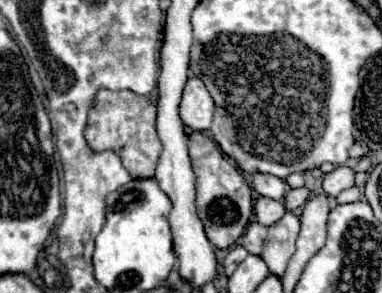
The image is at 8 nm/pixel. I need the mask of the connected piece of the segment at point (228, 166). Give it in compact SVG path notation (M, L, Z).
M203 132L189 134L189 158L195 172L195 188L197 188L197 214L205 226L205 234L215 248L229 248L237 242L237 238L245 232L249 224L249 216L253 210L251 188L245 178L239 174L235 164L219 150L213 138Z

